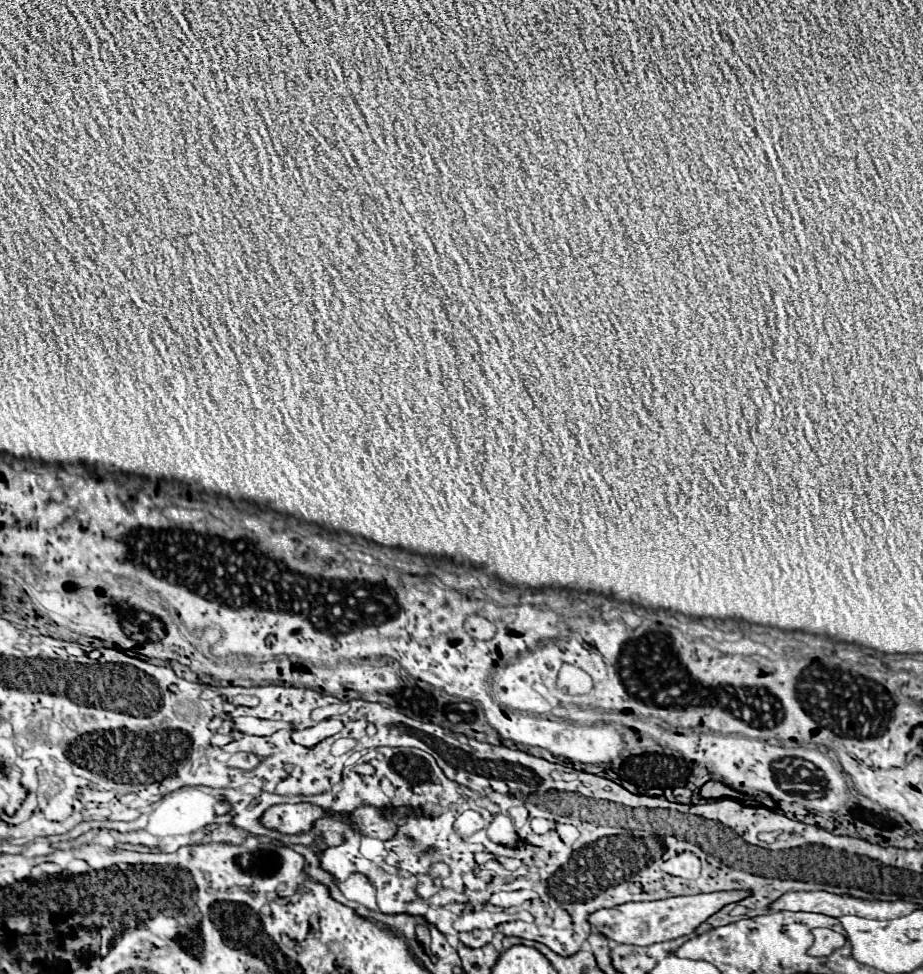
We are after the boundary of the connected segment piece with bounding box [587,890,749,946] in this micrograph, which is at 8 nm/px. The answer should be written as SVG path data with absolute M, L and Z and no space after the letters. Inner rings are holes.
M745 890L737 892L711 892L711 894L695 894L695 896L673 896L665 900L653 902L625 902L615 908L601 908L589 914L587 922L591 930L603 934L607 940L617 944L633 944L633 946L649 946L655 942L673 940L685 934L691 934L699 924L703 924L711 914L721 910L729 902L737 902L749 896Z

